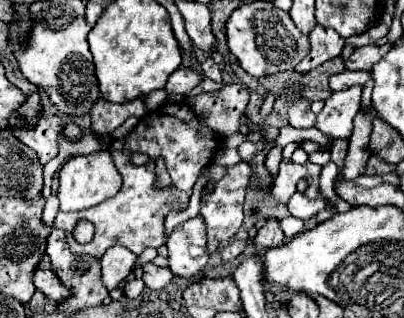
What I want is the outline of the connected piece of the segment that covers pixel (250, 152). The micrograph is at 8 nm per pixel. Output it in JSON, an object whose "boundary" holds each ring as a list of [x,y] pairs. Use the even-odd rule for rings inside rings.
{"boundary":[[[247,139],[245,143],[241,143],[241,145],[237,147],[237,151],[239,151],[239,155],[241,155],[243,161],[251,161],[263,147],[265,147],[265,141],[263,141],[263,143],[259,143],[259,141],[253,143],[253,141]]]}

